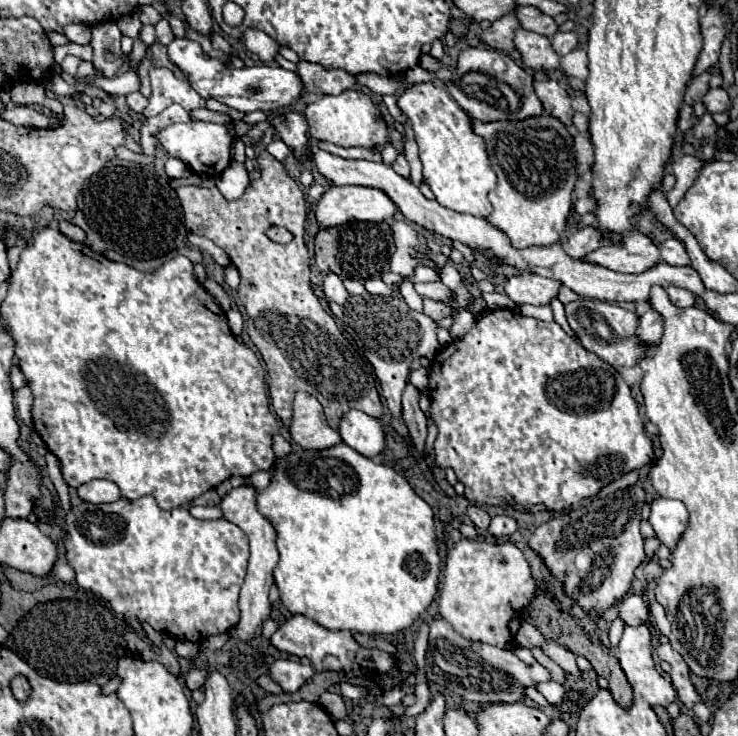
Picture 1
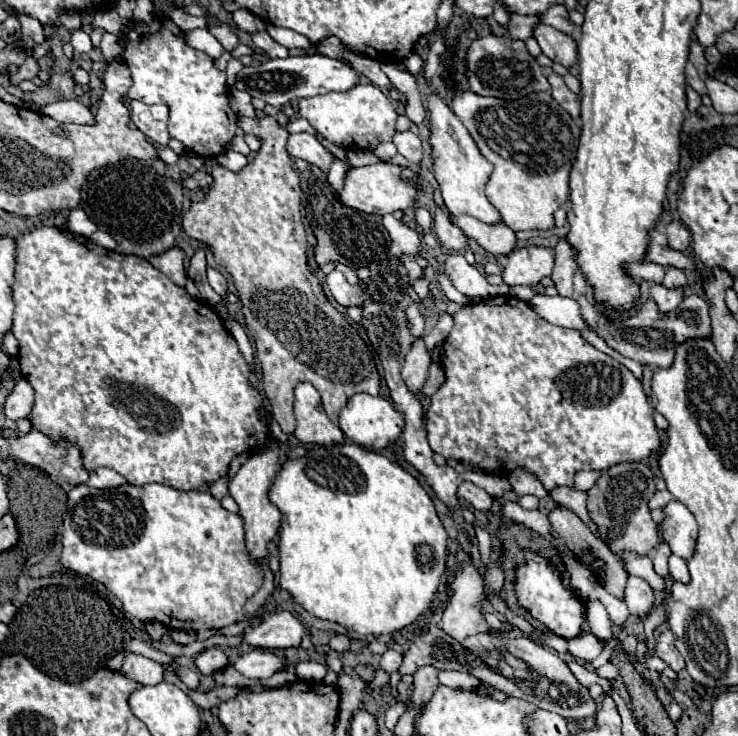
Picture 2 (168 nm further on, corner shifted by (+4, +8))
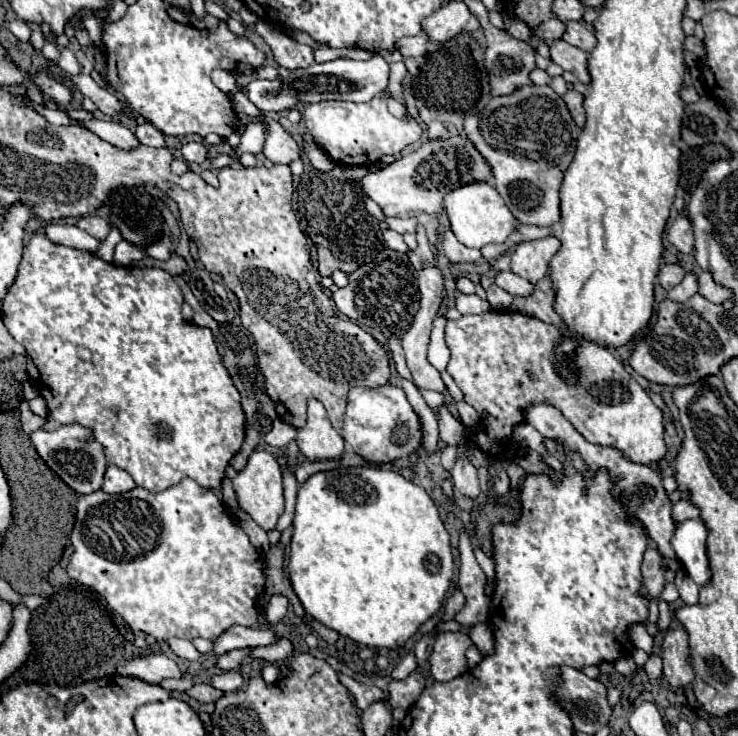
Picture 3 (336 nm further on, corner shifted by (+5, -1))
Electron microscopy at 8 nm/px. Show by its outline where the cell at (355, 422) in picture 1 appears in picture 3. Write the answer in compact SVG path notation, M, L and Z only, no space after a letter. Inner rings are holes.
M384 384L378 388L350 388L348 392L348 408L344 414L344 428L342 438L346 444L364 460L372 464L388 464L398 458L406 458L420 450L422 446L422 424L414 408L410 406L406 392L400 386ZM398 426L408 428L408 436L402 444L394 442L394 432Z

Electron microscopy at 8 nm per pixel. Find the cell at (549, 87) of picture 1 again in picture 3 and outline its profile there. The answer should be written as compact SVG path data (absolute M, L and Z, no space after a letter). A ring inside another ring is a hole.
M568 90L562 98L564 98L564 102L566 102L566 106L568 106L568 110L570 110L570 114L572 114L574 122L576 122L576 126L584 128L584 122L586 122L586 112L584 112L584 106L582 106L584 96L580 92L576 92L576 90Z

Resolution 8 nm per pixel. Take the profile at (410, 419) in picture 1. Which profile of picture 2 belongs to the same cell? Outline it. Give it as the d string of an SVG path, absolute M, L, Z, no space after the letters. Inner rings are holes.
M417 339L415 345L411 347L409 355L405 357L401 377L403 377L405 385L407 385L407 389L414 393L418 399L422 397L420 390L427 380L429 363L431 363L431 355L425 349L423 341Z

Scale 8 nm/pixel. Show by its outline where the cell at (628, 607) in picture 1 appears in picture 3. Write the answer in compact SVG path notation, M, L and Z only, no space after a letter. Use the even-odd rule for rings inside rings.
M650 546L644 554L644 564L642 564L642 578L644 578L642 594L646 594L648 598L656 598L666 586L664 564L666 562L664 562L662 554L654 546Z

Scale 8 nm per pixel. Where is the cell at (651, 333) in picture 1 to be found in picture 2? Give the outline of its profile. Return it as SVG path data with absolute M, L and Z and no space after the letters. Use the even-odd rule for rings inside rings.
M651 285L651 299L657 303L661 313L675 311L683 299L683 289L665 289L663 285Z

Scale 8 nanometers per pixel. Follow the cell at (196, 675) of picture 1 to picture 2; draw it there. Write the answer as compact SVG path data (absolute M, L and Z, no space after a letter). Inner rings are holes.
M217 647L205 649L195 657L195 667L203 675L213 675L215 671L223 669L225 665L227 665L227 655Z

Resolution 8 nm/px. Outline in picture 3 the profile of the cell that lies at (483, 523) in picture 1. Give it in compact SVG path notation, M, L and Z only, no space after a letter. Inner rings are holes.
M466 456L456 458L454 468L452 468L450 474L452 474L452 482L454 482L454 486L456 486L464 496L476 498L476 496L480 494L476 468L474 468L474 464L472 464Z

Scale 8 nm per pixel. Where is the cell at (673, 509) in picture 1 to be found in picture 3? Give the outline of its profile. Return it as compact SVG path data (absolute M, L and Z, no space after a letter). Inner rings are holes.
M696 518L680 522L672 538L672 546L676 550L678 560L684 564L688 576L698 586L708 584L712 578L706 554L706 536L708 536L706 522L702 518Z

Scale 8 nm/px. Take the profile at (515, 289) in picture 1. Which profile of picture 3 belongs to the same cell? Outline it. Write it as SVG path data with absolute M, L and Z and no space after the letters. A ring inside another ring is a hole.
M554 234L540 240L520 242L512 252L512 272L536 284L548 274L548 264L558 250L560 240Z

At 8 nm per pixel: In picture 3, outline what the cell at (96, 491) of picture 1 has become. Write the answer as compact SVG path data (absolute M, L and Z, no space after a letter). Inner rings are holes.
M110 466L106 470L106 478L104 478L102 490L106 490L108 494L120 494L120 492L128 492L132 488L136 488L136 484L134 484L132 476L126 470L122 470L118 466Z

